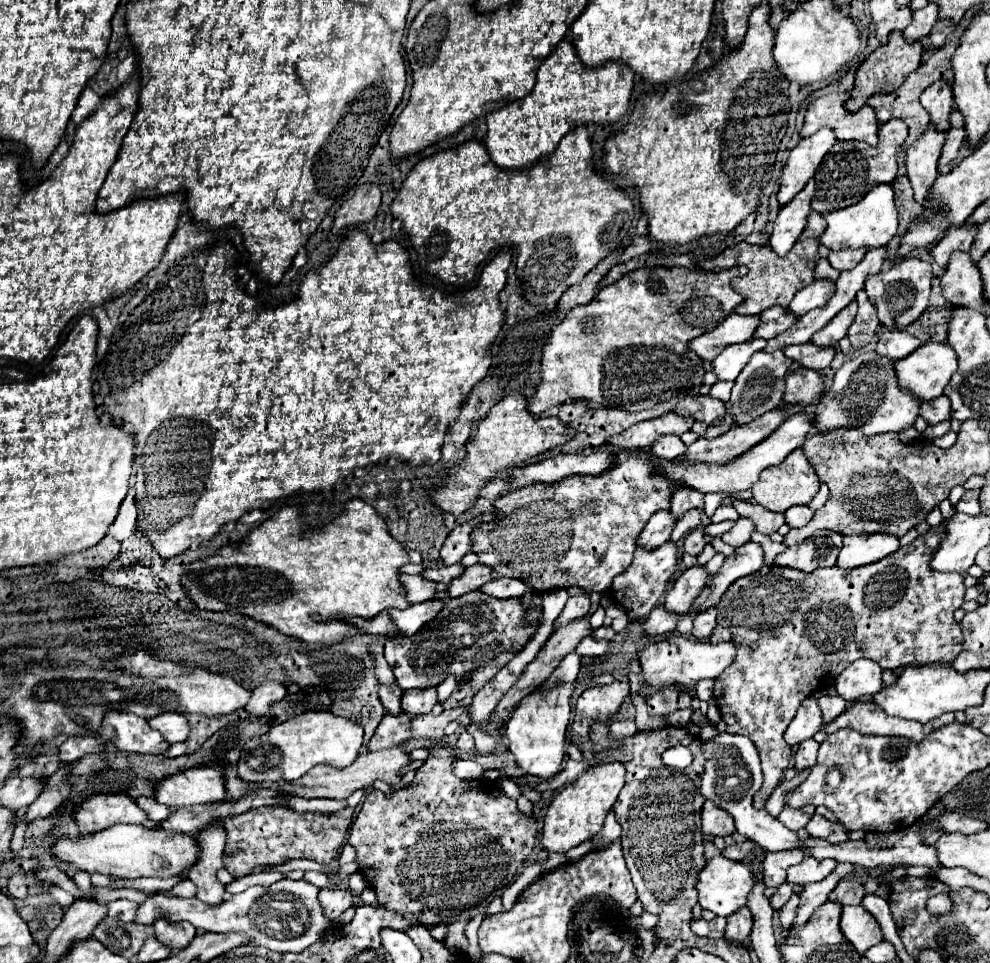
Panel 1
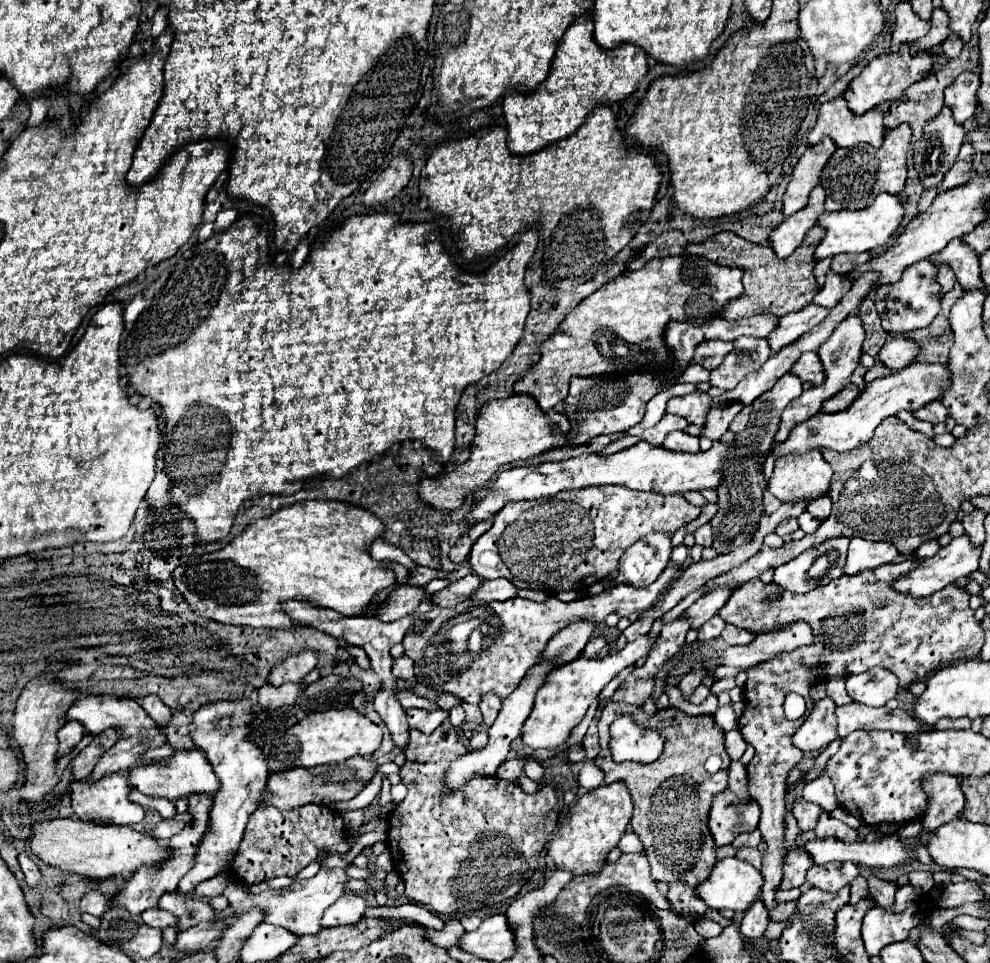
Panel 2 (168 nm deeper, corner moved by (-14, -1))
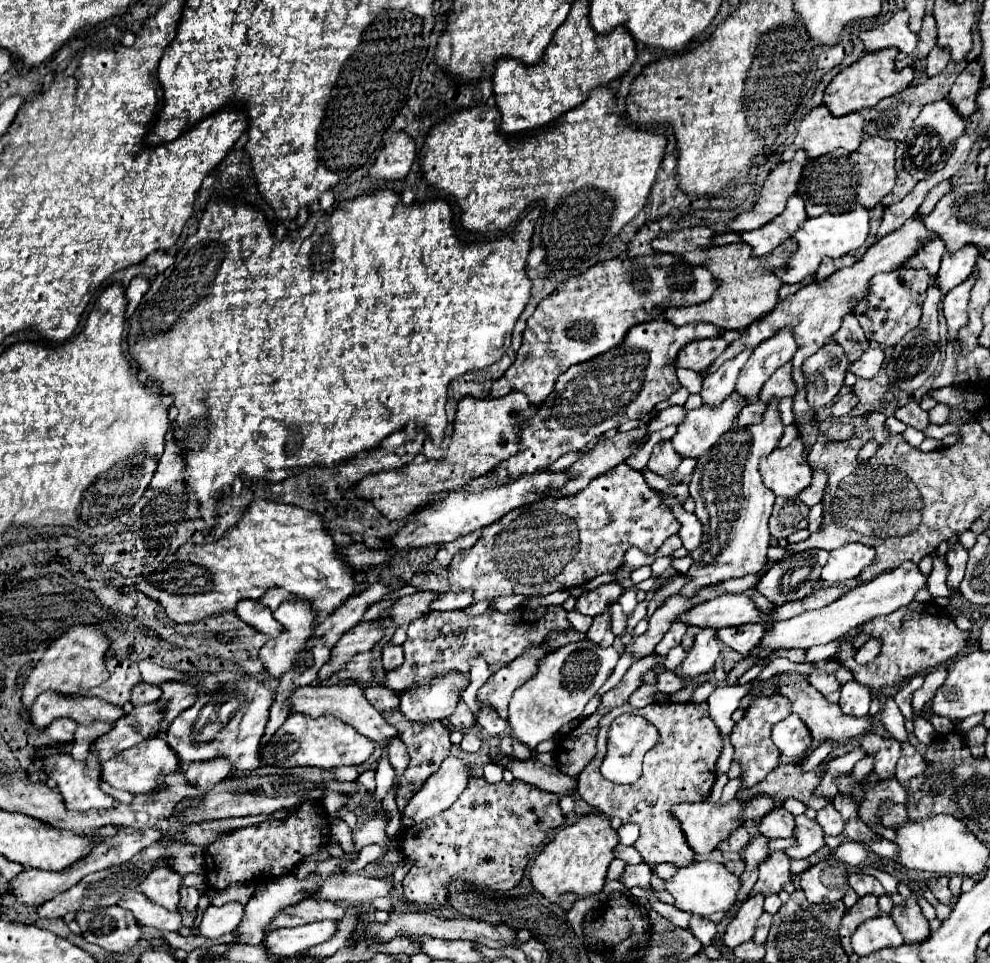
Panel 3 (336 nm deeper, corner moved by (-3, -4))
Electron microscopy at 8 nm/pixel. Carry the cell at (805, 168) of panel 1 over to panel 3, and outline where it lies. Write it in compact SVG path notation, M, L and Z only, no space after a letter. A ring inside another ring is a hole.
M797 150L795 158L789 162L779 164L765 180L761 196L751 212L739 214L733 222L729 222L729 228L733 232L745 232L755 230L771 222L775 216L779 216L785 210L787 200L795 194L803 166L807 162L805 150Z

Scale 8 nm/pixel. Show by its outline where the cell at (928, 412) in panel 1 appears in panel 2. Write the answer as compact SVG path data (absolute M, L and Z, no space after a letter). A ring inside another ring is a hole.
M936 399L936 401L920 407L918 411L914 411L914 417L922 419L922 421L930 421L932 425L936 425L936 423L944 423L948 419L948 413L946 413L946 407L942 405L942 401Z

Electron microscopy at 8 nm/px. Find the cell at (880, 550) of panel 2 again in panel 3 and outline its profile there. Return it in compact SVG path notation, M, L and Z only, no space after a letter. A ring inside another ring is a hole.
M847 544L831 552L827 564L821 570L821 580L827 584L839 584L847 578L855 578L875 560L875 550L863 544Z

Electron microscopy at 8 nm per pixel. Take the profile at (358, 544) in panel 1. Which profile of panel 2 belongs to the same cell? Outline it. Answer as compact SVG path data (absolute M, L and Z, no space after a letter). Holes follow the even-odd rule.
M298 501L290 507L282 507L278 509L276 513L272 513L270 517L262 517L262 519L256 519L252 521L234 541L230 541L226 547L222 547L220 551L212 551L212 553L204 553L204 555L192 555L186 563L178 565L174 571L172 571L172 577L174 577L174 585L176 589L182 593L182 597L186 599L186 603L190 605L190 609L194 613L198 613L200 617L206 617L206 619L212 619L212 621L218 621L218 623L230 623L230 625L248 625L248 627L272 627L272 629L290 629L292 627L292 621L286 613L282 613L280 609L280 603L288 601L290 597L296 597L298 593L304 595L308 601L316 601L320 603L322 607L326 609L334 609L342 615L362 615L370 609L370 603L374 599L374 595L390 585L396 583L396 577L394 577L394 571L386 567L384 561L374 561L368 553L368 549L372 547L372 543L384 533L384 525L380 519L376 519L368 509L362 509L362 507L354 507L354 505L348 505L348 503L342 503L342 501Z

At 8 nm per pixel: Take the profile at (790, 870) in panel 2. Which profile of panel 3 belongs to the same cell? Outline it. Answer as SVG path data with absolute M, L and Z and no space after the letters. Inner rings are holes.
M771 852L771 856L759 864L759 880L753 886L753 894L779 894L785 884L793 882L791 858L785 852Z

